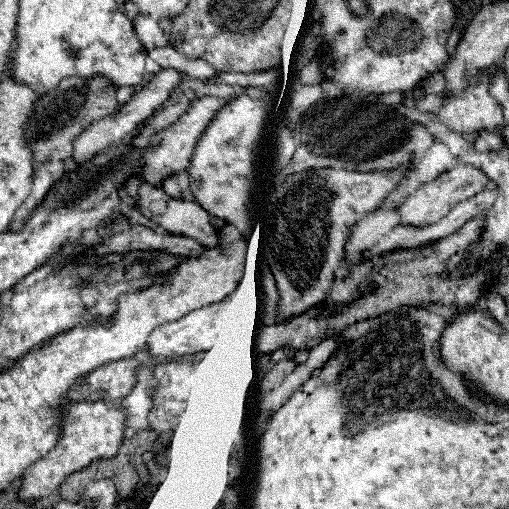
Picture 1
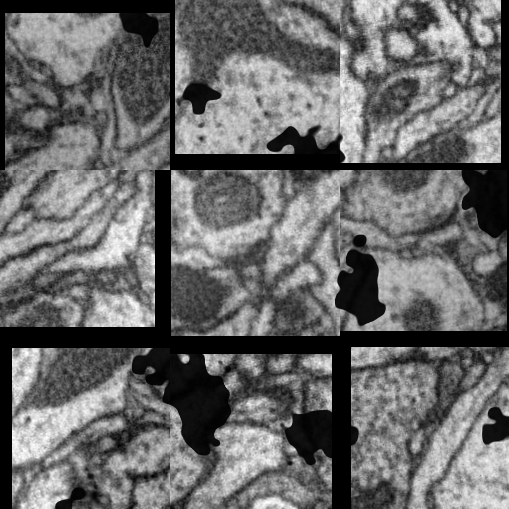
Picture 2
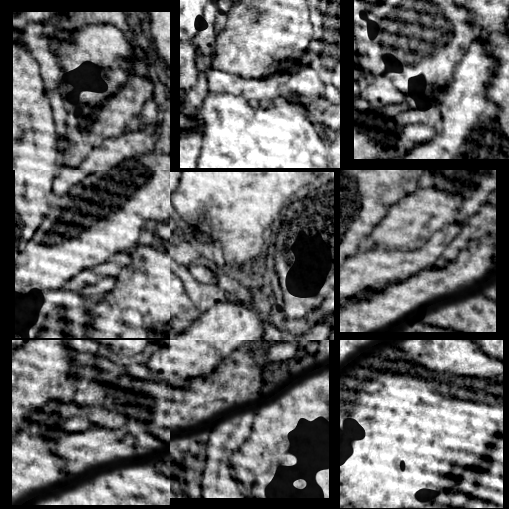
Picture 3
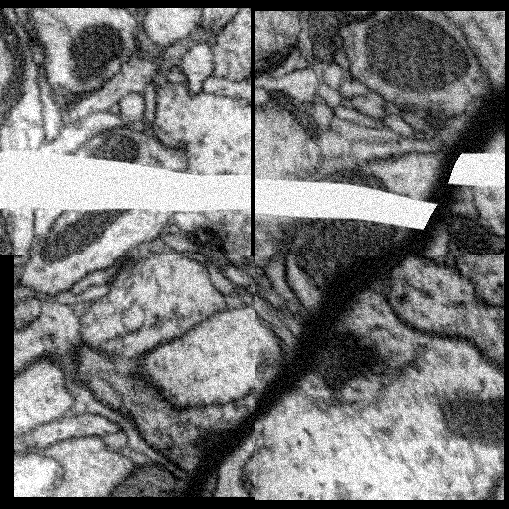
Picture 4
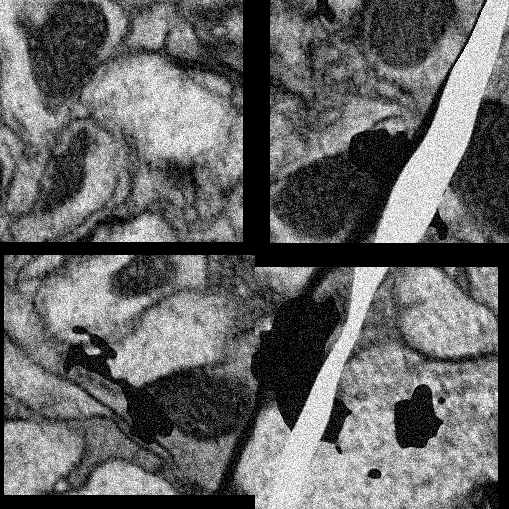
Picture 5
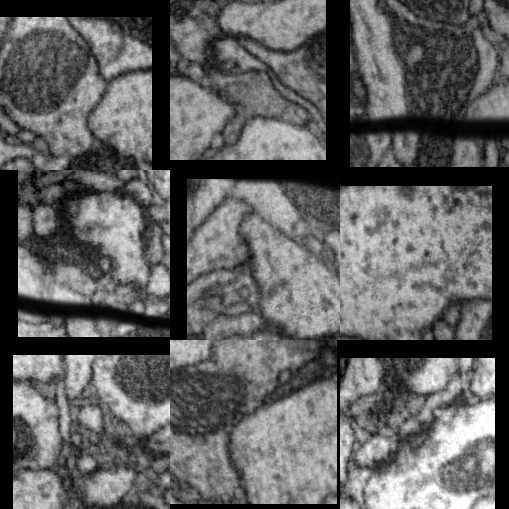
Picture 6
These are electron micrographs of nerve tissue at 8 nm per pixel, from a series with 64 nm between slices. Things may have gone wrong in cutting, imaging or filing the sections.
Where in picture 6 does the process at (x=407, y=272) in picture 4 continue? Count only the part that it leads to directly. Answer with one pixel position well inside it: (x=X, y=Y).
(x=299, y=295)

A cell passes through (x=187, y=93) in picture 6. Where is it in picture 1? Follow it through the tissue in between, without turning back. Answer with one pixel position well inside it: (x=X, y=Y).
(x=91, y=431)

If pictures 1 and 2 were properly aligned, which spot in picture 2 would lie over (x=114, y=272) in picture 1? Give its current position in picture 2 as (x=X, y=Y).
(x=123, y=452)

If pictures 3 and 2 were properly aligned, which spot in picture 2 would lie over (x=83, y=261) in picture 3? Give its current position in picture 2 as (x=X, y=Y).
(x=72, y=427)

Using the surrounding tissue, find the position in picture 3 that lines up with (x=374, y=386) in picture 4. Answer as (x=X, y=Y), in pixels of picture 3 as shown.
(x=383, y=379)

